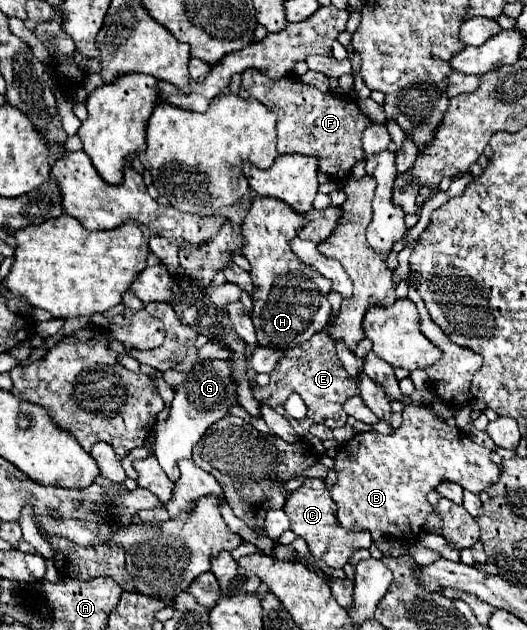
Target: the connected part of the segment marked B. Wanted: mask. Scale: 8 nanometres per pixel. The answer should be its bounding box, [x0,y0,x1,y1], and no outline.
[330,403,500,543]

